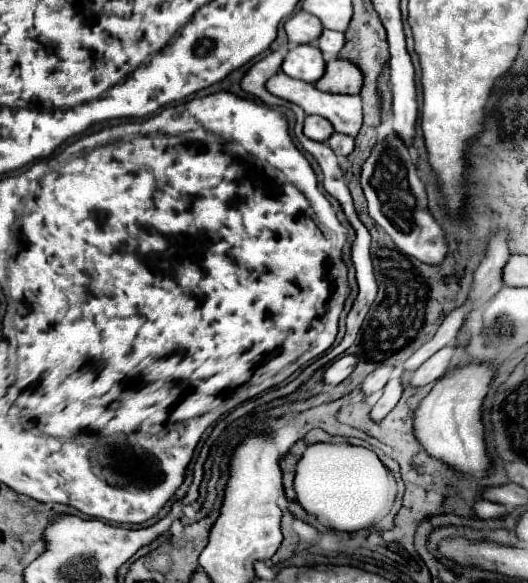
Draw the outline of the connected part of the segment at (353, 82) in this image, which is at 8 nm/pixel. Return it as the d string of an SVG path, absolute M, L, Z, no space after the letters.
M342 58L330 60L330 62L326 62L324 76L316 82L316 88L322 90L322 92L332 92L332 94L356 94L356 92L350 92L350 90L358 90L358 94L360 94L360 88L362 88L362 72L352 62L346 62Z

